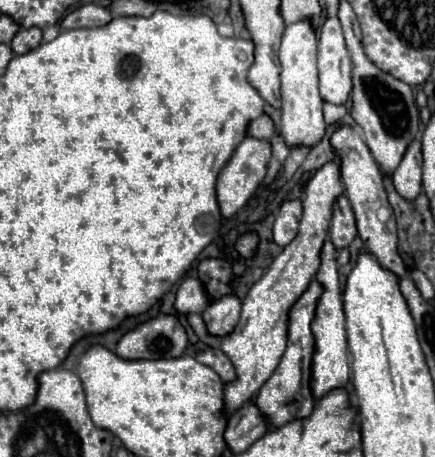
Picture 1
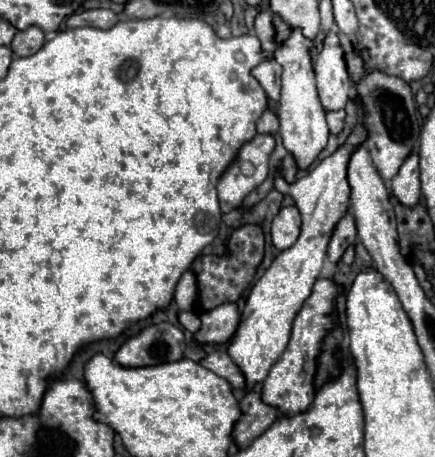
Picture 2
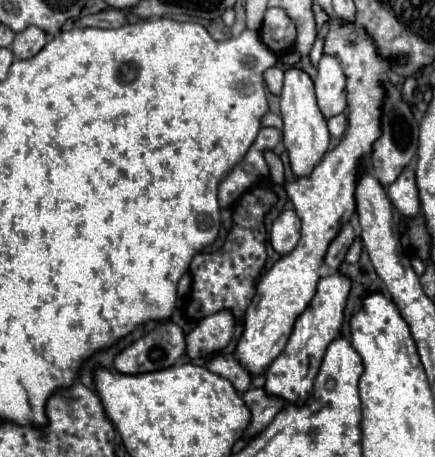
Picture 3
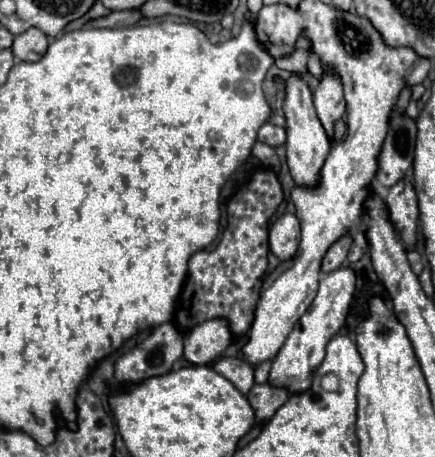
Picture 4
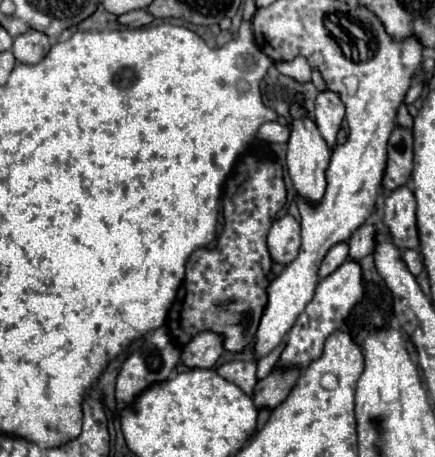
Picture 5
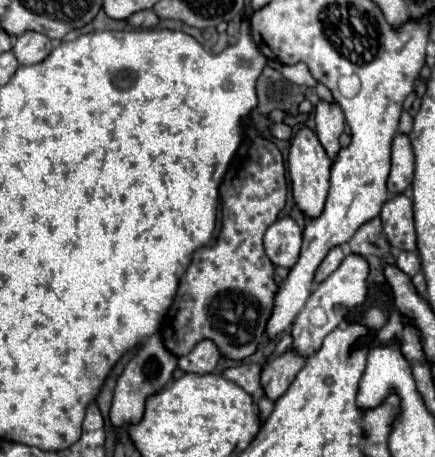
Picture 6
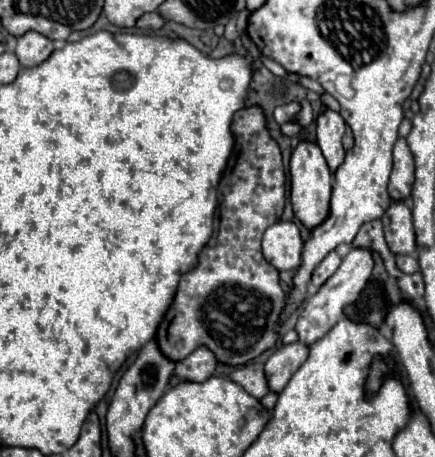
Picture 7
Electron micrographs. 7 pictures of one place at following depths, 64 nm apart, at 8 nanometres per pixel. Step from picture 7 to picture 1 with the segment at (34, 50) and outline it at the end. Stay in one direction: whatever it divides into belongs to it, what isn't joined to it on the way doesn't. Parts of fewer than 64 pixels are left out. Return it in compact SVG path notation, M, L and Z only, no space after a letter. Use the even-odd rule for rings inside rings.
M20 28L18 34L12 38L12 50L14 54L26 54L34 50L42 40L42 30L40 28Z

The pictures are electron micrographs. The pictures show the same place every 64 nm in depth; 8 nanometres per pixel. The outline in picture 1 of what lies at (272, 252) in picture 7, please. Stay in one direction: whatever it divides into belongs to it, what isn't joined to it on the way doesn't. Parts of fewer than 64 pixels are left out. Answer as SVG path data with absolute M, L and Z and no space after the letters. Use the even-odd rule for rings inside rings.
M298 198L282 202L274 220L274 242L280 246L290 244L298 232L300 218L302 218L302 202Z

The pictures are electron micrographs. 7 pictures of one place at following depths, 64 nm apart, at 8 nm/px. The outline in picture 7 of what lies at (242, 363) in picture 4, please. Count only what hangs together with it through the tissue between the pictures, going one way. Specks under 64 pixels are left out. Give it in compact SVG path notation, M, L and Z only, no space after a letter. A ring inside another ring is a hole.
M258 362L246 364L246 366L238 368L238 370L234 370L230 374L230 378L236 384L240 384L250 396L254 396L258 400L270 392L268 390L268 384L266 384L266 378L264 378L264 366L258 364Z

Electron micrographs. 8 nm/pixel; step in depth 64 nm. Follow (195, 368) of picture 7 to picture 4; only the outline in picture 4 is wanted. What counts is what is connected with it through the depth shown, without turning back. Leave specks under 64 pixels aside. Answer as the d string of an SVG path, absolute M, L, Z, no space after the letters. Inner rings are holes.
M206 320L184 336L184 358L190 364L210 364L226 350L230 342L232 332L228 320Z

